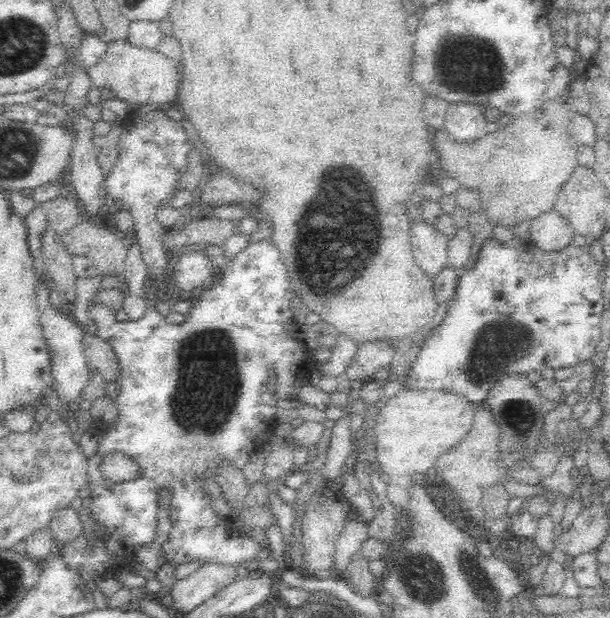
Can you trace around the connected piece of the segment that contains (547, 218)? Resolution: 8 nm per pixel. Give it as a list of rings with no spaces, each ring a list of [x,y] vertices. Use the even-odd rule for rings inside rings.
[[[554,209],[531,219],[528,227],[528,239],[546,252],[563,250],[575,234],[568,219]]]

